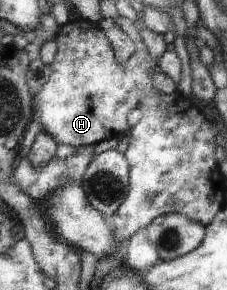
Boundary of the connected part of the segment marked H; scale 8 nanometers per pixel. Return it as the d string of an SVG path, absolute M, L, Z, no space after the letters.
M81 18L74 22L68 20L60 28L54 40L57 43L57 53L50 64L49 80L36 94L36 107L42 128L55 139L58 145L71 144L75 148L81 148L81 146L96 145L102 140L125 135L125 132L130 130L130 126L127 126L127 114L129 110L138 106L138 102L153 92L157 92L159 96L169 96L170 92L163 92L157 88L157 82L171 81L175 85L179 83L181 64L179 64L179 56L173 51L165 49L161 54L154 55L145 48L137 53L137 58L133 58L129 66L125 66L125 63L121 64L116 58L112 43L105 38L98 24Z

